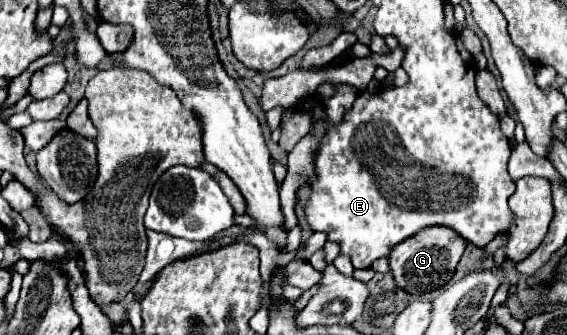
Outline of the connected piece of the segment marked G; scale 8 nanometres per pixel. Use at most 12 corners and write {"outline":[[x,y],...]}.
{"outline":[[443,227],[395,245],[389,265],[413,295],[453,277],[467,241]]}

